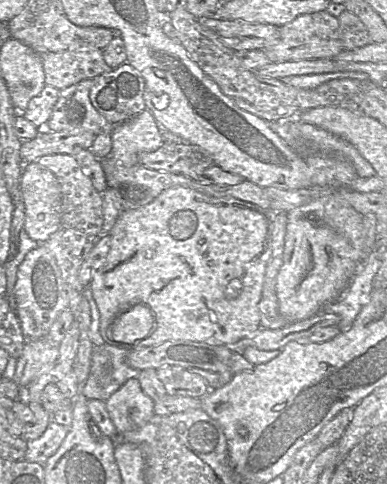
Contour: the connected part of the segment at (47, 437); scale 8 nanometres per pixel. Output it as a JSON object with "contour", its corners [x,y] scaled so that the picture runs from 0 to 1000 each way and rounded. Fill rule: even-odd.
{"contour":[[[132,868],[101,905],[67,911],[62,952],[116,961],[121,950],[147,934],[178,888],[178,882]]]}

